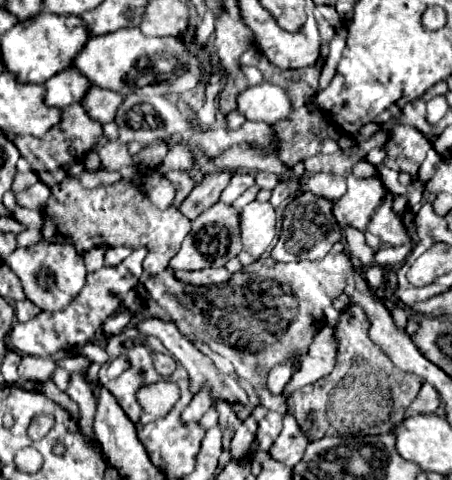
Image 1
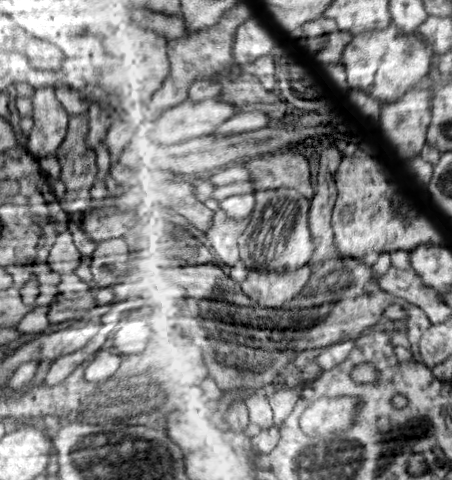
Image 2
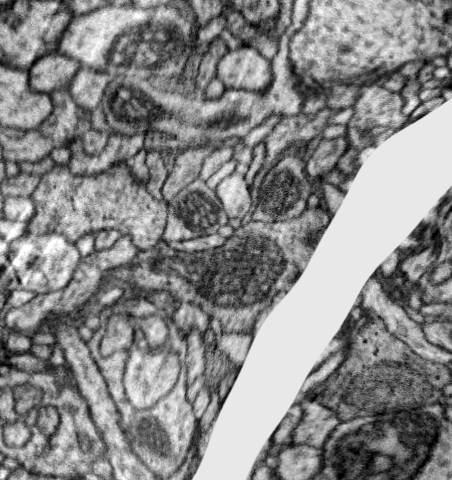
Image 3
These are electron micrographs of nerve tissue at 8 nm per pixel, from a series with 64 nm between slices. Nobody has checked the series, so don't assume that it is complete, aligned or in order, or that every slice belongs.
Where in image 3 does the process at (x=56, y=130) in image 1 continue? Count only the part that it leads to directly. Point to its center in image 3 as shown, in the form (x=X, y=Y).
(x=68, y=120)

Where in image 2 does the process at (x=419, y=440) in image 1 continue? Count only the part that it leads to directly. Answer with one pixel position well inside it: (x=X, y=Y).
(x=16, y=459)

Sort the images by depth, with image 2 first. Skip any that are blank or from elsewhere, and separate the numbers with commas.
2, 3, 1

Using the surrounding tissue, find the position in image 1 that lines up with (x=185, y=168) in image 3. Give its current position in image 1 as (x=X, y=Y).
(x=212, y=183)

